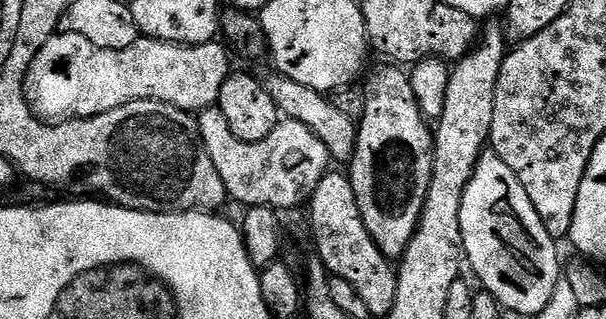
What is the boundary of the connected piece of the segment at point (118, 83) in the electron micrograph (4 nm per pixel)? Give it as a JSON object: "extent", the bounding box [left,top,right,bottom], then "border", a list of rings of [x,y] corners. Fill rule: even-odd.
{"extent":[27,33,233,121],"border":[[[56,33],[35,54],[31,68],[27,70],[27,104],[30,105],[31,112],[44,121],[88,119],[138,99],[160,99],[162,103],[168,103],[182,111],[198,113],[218,104],[221,85],[225,85],[227,76],[233,71],[227,60],[228,48],[220,43],[212,41],[196,47],[184,47],[182,43],[163,43],[160,39],[143,37],[124,51],[103,51],[100,47],[90,47],[87,40],[79,35]]]}

